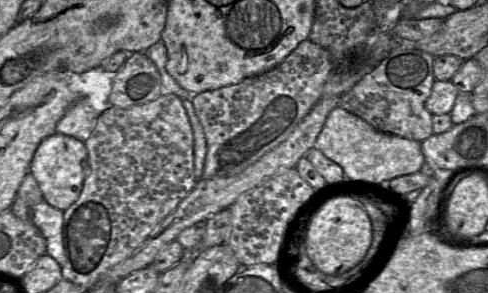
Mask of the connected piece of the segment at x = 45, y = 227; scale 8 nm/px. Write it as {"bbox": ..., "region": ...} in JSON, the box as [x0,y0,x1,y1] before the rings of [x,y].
{"bbox":[32,200,65,267],"region":[[[45,200],[32,207],[32,209],[32,223],[46,239],[46,253],[54,258],[62,267],[65,263],[63,211],[54,208]]]}

